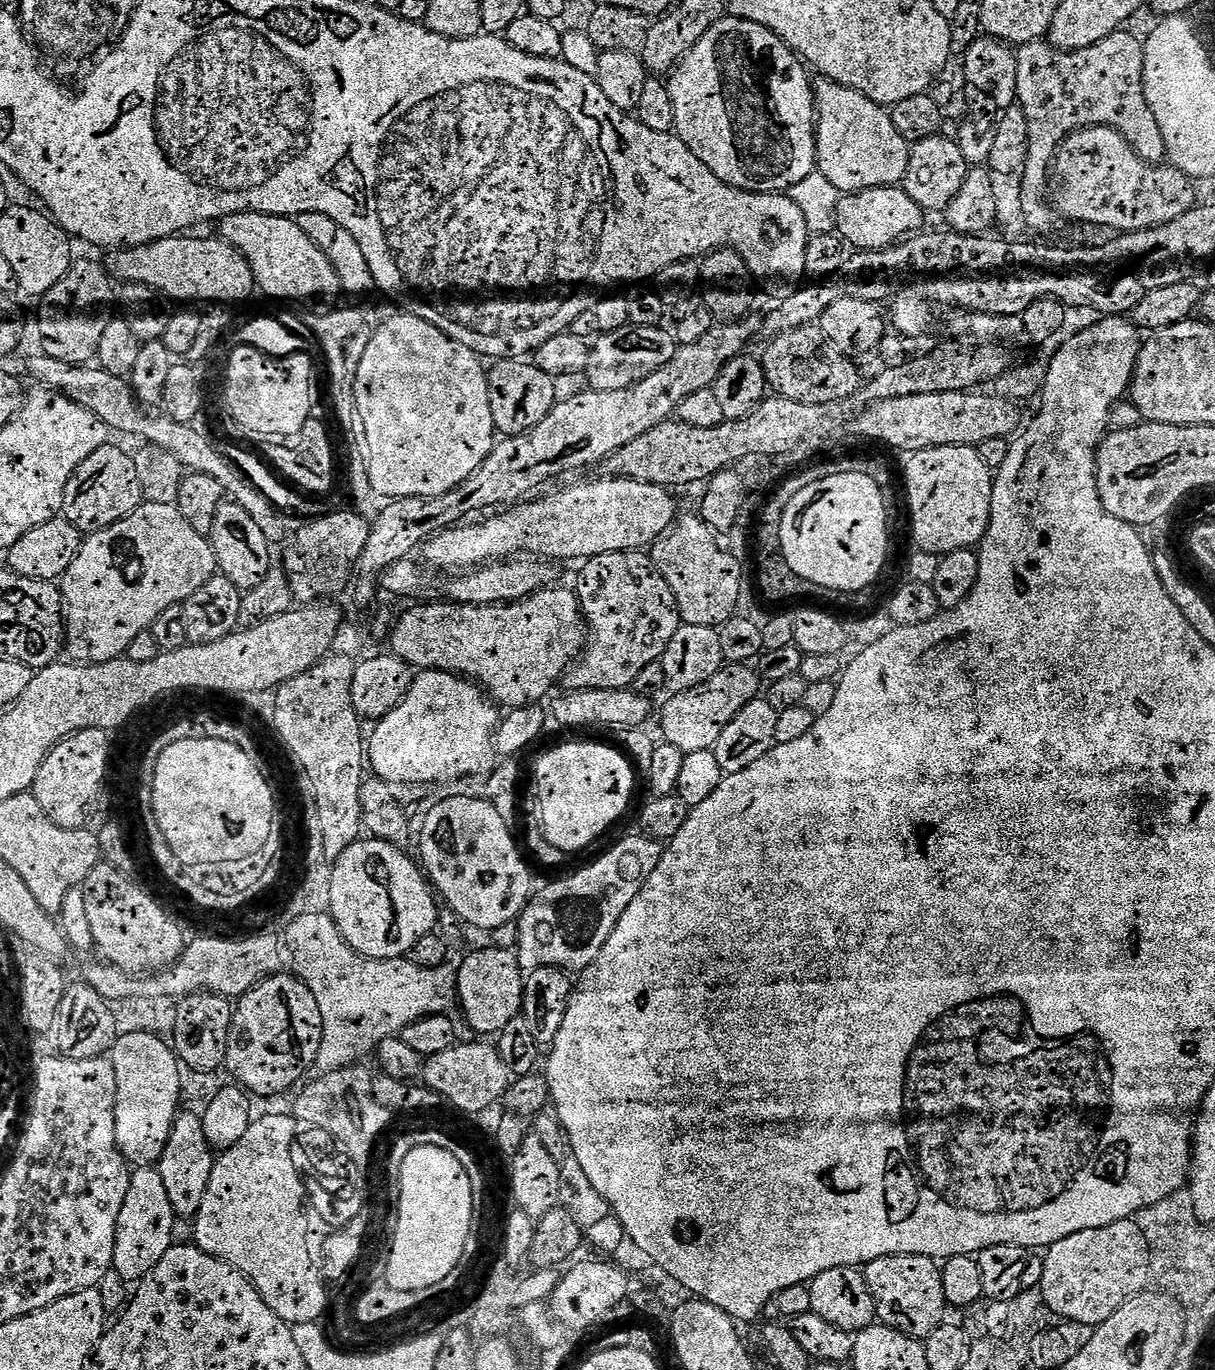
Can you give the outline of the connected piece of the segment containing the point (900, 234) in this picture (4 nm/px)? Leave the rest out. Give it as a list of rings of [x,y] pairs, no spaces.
[[[899,185],[845,193],[836,208],[836,231],[857,251],[880,251],[923,229],[926,213]]]

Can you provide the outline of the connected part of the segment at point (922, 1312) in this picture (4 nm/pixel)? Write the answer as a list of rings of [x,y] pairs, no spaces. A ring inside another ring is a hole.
[[[914,1254],[887,1256],[863,1265],[864,1281],[874,1298],[877,1321],[907,1336],[927,1338],[945,1319],[940,1269],[937,1261]]]

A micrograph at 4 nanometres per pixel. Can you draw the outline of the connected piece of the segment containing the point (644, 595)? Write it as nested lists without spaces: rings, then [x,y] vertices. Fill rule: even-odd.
[[[643,551],[634,552],[611,552],[610,554],[598,554],[591,556],[583,565],[584,568],[580,572],[580,577],[574,583],[574,591],[576,597],[580,599],[580,609],[584,611],[584,622],[587,631],[590,633],[590,639],[587,641],[586,647],[582,655],[573,663],[570,671],[566,676],[566,684],[569,689],[577,688],[593,688],[594,690],[618,690],[619,688],[631,689],[638,674],[649,666],[649,664],[659,661],[664,655],[666,646],[670,646],[670,638],[674,638],[674,634],[680,629],[681,619],[680,611],[676,608],[676,599],[670,590],[670,586],[666,582],[666,578],[662,578],[660,571],[652,565],[651,555],[645,554]]]

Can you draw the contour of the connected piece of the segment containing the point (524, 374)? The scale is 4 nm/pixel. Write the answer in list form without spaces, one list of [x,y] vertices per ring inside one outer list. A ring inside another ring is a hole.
[[[520,358],[495,361],[491,366],[487,371],[488,393],[497,433],[505,437],[529,432],[557,403],[555,377],[538,370],[535,363]]]

